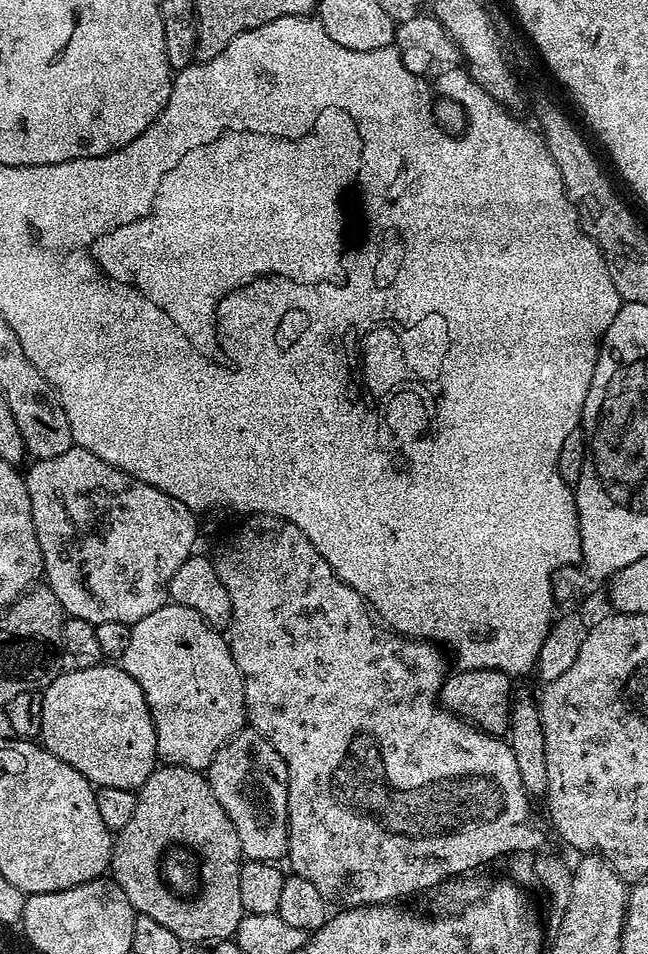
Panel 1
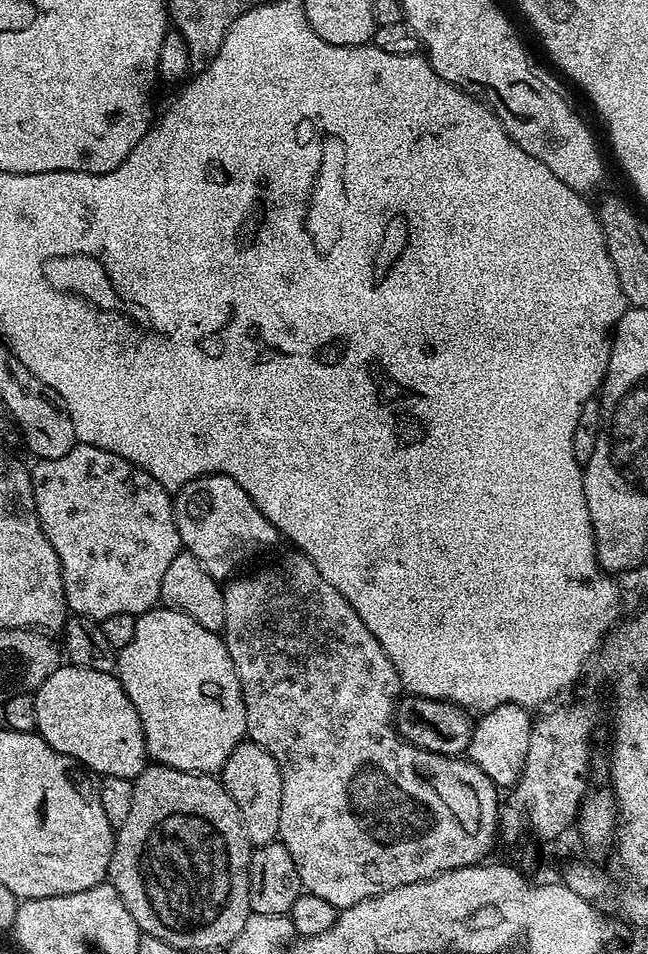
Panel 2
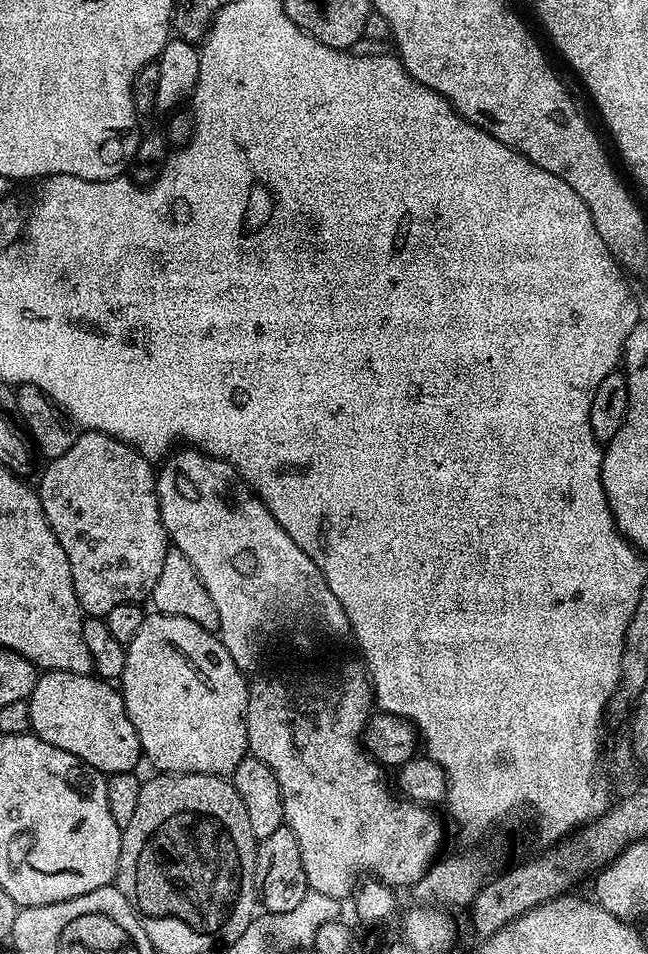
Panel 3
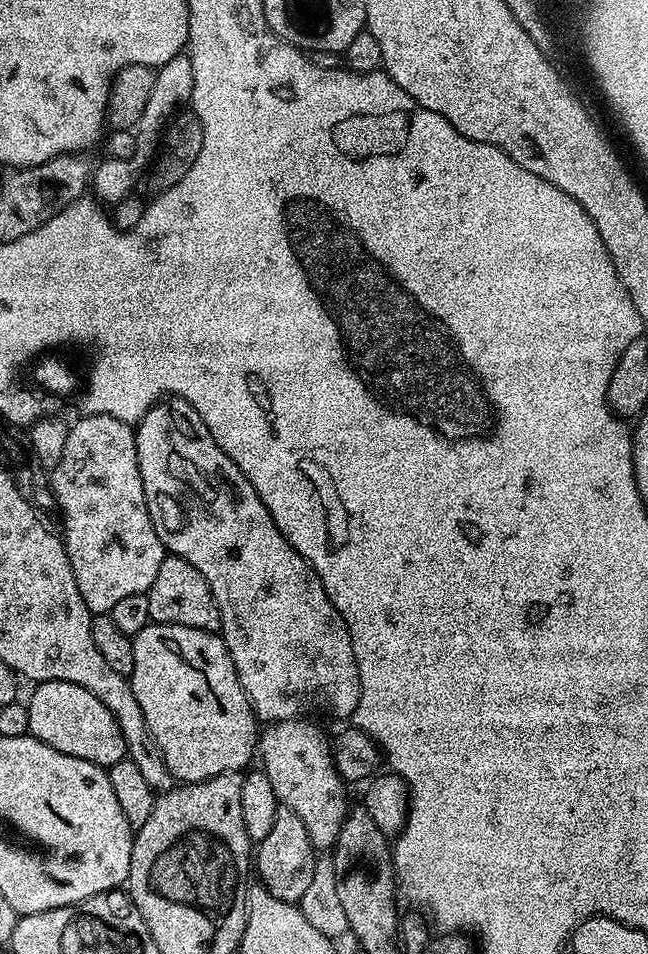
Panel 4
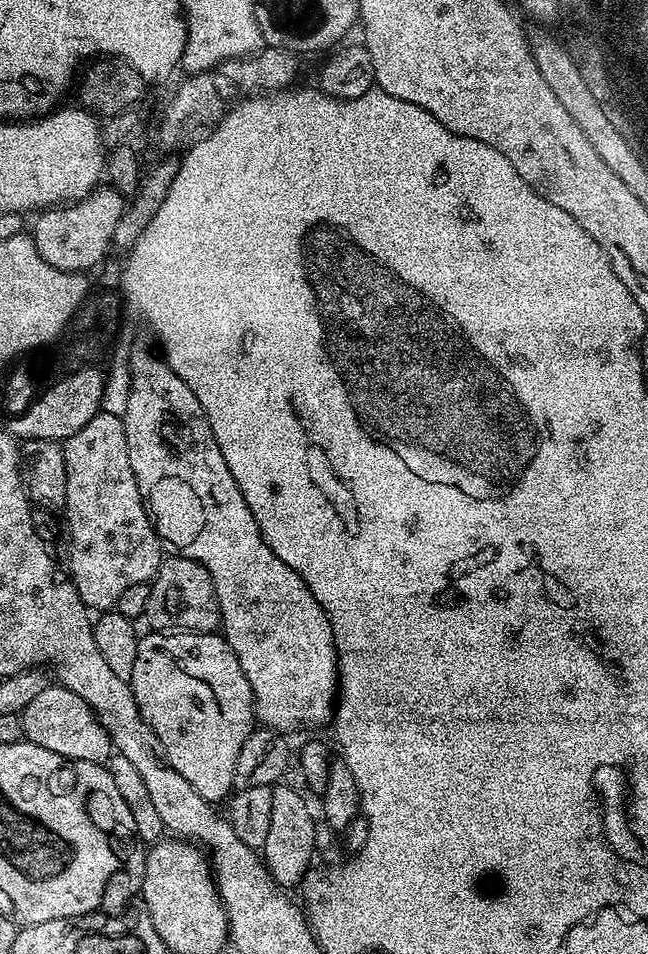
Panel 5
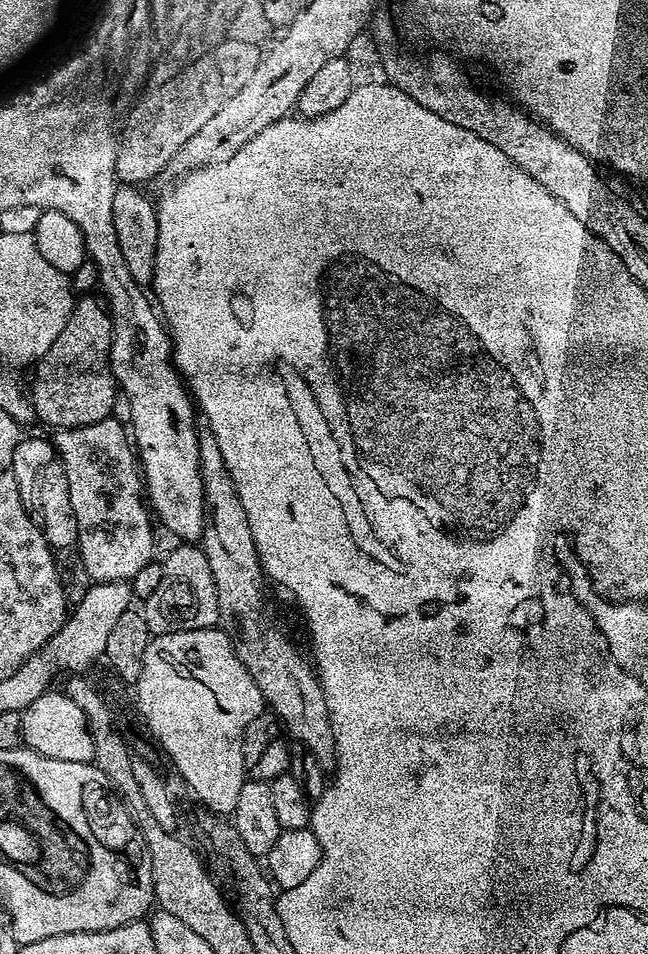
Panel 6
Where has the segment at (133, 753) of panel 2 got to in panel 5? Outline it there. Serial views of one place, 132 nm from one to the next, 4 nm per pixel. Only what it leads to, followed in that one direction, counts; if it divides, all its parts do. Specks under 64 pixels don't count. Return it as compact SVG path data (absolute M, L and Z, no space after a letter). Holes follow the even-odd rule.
M49 686L26 706L22 713L24 735L31 744L46 746L54 754L62 754L71 760L85 760L99 764L113 755L112 740L102 726L96 712L89 704L82 702L78 694L59 686Z

